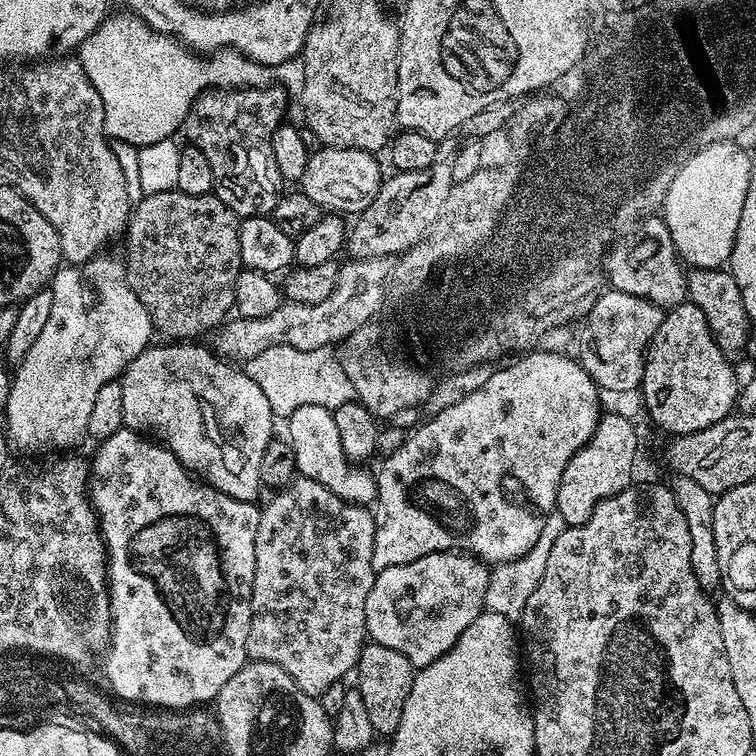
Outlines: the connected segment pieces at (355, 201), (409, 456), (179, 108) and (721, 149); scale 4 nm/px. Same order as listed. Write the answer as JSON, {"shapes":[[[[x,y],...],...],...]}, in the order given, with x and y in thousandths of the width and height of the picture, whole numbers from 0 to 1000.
{"shapes":[[[[426,194],[419,202],[409,205],[405,214],[405,230],[394,239],[396,247],[430,282],[475,283],[500,262],[500,251],[505,242],[503,217],[499,208],[484,198],[472,196]]],[[[704,463],[687,474],[679,475],[673,487],[652,491],[646,503],[627,521],[616,521],[611,532],[601,532],[590,542],[575,546],[557,566],[550,566],[513,604],[508,608],[503,624],[497,630],[497,659],[495,663],[495,687],[497,690],[497,716],[492,729],[492,751],[497,758],[522,746],[548,743],[563,733],[575,730],[612,730],[640,742],[647,749],[668,746],[701,728],[706,717],[712,717],[712,706],[717,706],[717,696],[722,696],[722,685],[735,669],[738,643],[743,638],[743,622],[749,622],[749,611],[775,590],[791,563],[796,541],[788,508],[780,495],[767,483],[766,475],[751,472],[746,466],[722,466]]],[[[148,19],[135,28],[124,45],[106,57],[103,81],[138,136],[138,179],[179,193],[231,181],[231,175],[239,173],[254,136],[267,122],[378,114],[382,123],[392,124],[399,106],[396,94],[366,93],[336,82],[319,69],[292,66],[274,78],[266,77],[245,63],[231,48],[205,42],[175,19]]],[[[954,188],[915,204],[881,257],[876,290],[886,304],[894,337],[915,354],[958,354],[967,345],[992,230],[997,226],[993,209],[976,192]]]]}

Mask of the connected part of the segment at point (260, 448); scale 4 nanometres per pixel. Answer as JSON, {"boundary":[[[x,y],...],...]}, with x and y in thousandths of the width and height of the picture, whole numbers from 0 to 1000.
{"boundary":[[[217,452],[213,460],[197,458],[190,464],[177,472],[171,479],[168,487],[164,488],[157,499],[159,515],[161,516],[161,548],[164,549],[164,565],[175,567],[176,571],[194,574],[197,578],[205,579],[218,593],[228,597],[235,606],[235,611],[242,614],[250,624],[258,627],[269,639],[280,642],[294,653],[299,653],[304,659],[315,659],[316,661],[337,663],[345,644],[344,639],[344,618],[347,616],[347,601],[352,595],[352,590],[362,581],[360,571],[360,560],[362,552],[360,549],[360,538],[357,532],[352,532],[352,521],[347,521],[347,516],[341,516],[341,511],[331,501],[321,489],[308,484],[306,480],[298,479],[292,472],[287,471],[284,464],[263,460],[259,452]]]}

